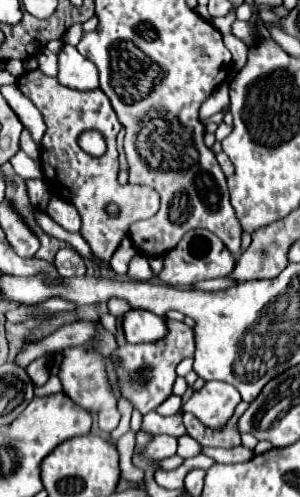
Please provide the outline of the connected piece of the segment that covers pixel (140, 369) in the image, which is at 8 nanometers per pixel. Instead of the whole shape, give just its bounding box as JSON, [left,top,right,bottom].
[115,321,195,413]

